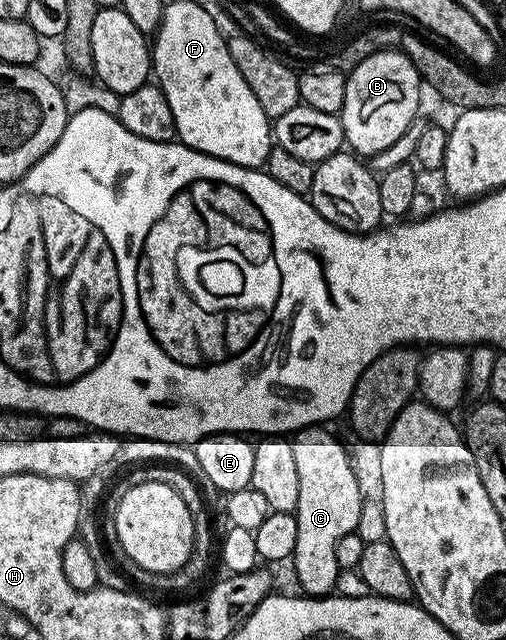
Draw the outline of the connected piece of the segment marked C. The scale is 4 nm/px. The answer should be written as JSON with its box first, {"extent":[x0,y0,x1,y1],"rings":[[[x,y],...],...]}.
{"extent":[291,427,364,597],"rings":[[[308,427],[302,431],[294,434],[291,446],[293,447],[293,455],[297,462],[297,479],[301,486],[301,492],[297,494],[297,507],[295,508],[294,514],[297,519],[297,547],[295,548],[295,556],[293,558],[293,564],[295,564],[295,577],[299,580],[299,585],[304,594],[308,597],[325,597],[332,592],[331,589],[335,585],[335,580],[339,577],[339,540],[342,537],[347,537],[356,532],[358,527],[358,520],[361,519],[362,503],[364,501],[361,493],[361,488],[358,487],[357,475],[354,474],[353,459],[347,454],[347,449],[334,437],[331,433],[326,433],[326,428],[323,427]]]}

